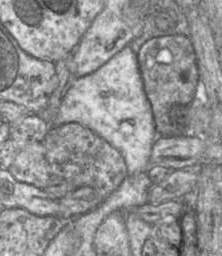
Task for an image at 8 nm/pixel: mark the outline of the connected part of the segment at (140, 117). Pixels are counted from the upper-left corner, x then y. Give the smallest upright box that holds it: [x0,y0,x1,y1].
[54,46,158,175]

